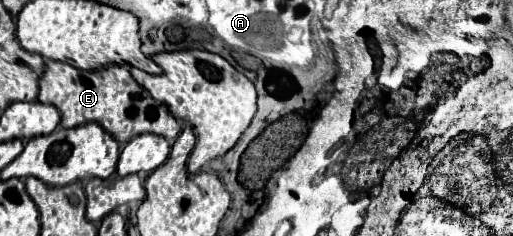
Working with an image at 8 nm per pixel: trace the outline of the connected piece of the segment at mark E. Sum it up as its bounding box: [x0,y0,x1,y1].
[39,60,181,142]

